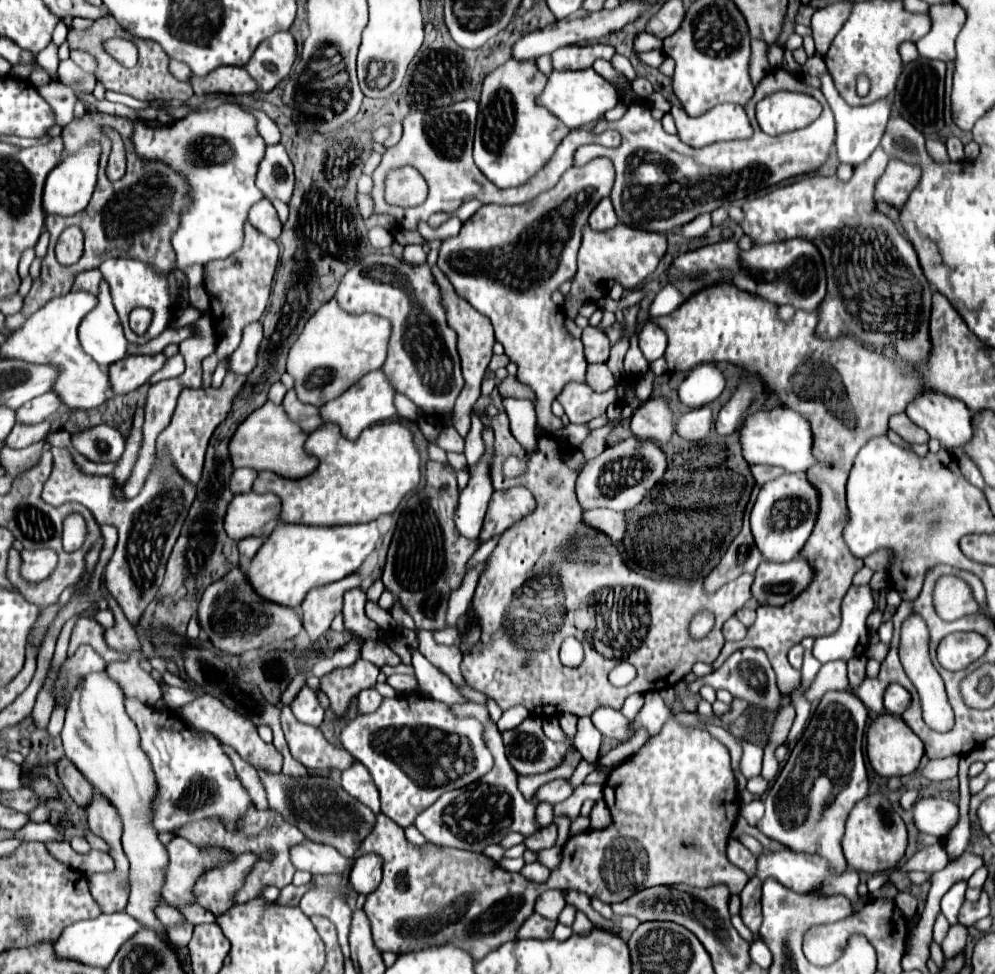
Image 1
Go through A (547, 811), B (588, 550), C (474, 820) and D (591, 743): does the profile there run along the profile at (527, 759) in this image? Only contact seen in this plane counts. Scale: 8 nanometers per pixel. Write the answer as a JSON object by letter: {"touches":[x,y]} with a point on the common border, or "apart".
{"A":"apart","B":{"touches":[568,712]},"C":{"touches":[506,756]},"D":{"touches":[575,733]}}

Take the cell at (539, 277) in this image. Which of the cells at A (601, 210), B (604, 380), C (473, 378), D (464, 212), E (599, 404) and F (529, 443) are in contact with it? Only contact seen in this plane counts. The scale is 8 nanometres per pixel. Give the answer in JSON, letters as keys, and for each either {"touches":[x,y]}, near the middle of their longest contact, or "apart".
{"A":{"touches":[595,206]},"B":{"touches":[585,372]},"C":{"touches":[467,300]},"D":{"touches":[474,214]},"E":{"touches":[565,383]},"F":{"touches":[535,412]}}

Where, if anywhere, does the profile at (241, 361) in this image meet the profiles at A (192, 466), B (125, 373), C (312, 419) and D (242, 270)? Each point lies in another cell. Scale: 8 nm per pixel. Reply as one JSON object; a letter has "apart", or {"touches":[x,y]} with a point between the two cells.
{"A":{"touches":[237,373]},"B":"apart","C":"apart","D":{"touches":[242,335]}}

